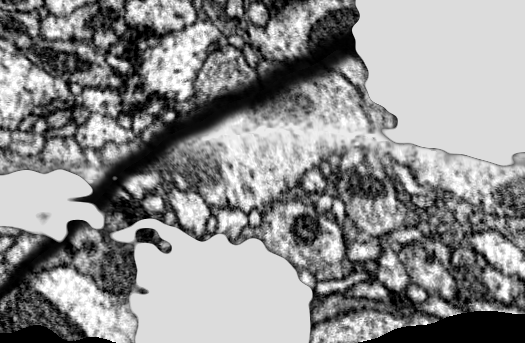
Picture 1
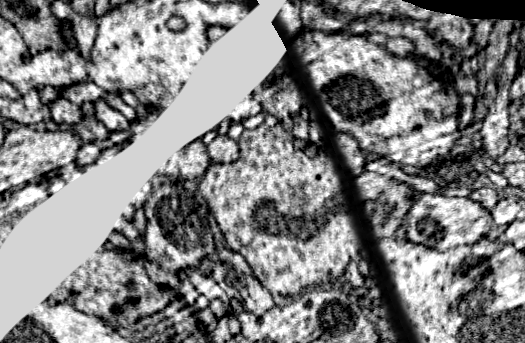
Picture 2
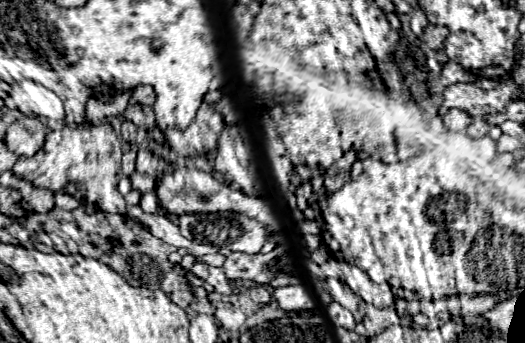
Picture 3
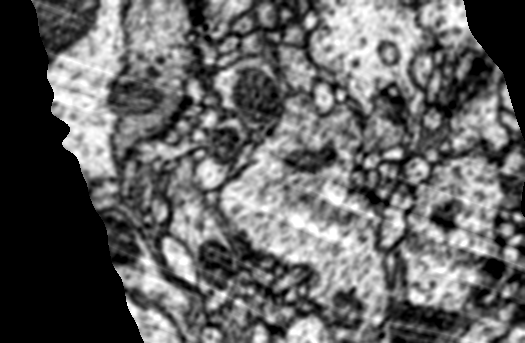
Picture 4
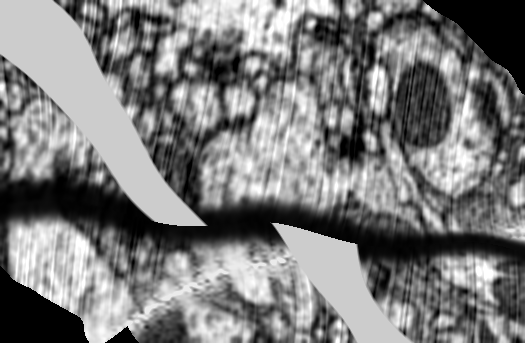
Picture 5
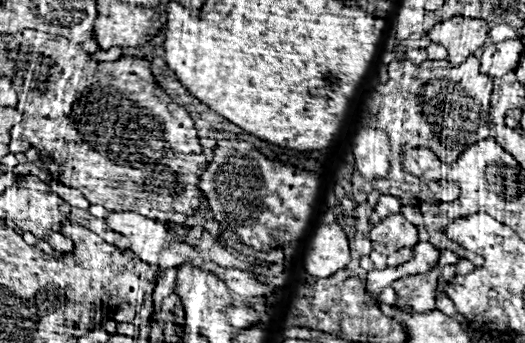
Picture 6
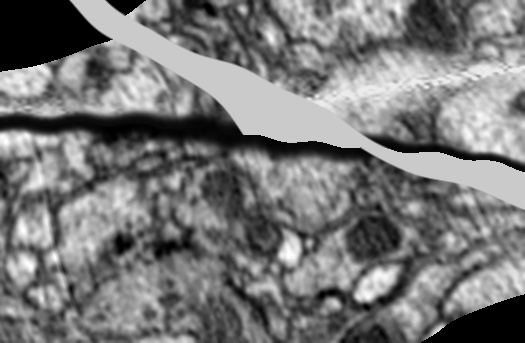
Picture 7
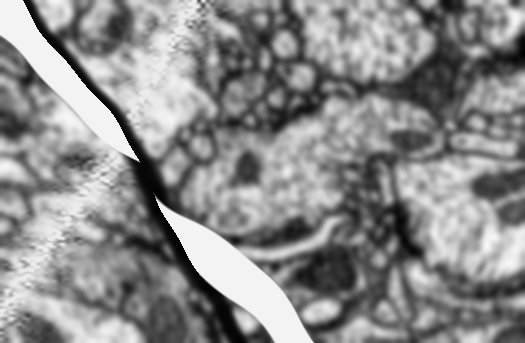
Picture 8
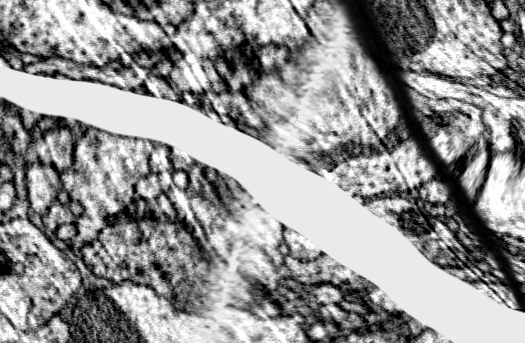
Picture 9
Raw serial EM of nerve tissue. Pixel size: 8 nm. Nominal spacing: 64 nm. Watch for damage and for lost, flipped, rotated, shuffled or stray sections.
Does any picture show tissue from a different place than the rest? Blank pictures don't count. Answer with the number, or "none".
6

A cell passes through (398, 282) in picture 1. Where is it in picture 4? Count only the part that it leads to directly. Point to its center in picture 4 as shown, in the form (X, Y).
(211, 337)

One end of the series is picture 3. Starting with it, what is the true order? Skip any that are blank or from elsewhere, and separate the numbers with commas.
3, 8, 7, 4, 2, 5, 9, 1

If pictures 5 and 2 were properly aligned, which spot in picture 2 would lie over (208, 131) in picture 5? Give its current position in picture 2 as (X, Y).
(195, 173)

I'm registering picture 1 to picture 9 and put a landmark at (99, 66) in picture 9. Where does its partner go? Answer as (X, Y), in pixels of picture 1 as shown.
(11, 127)

